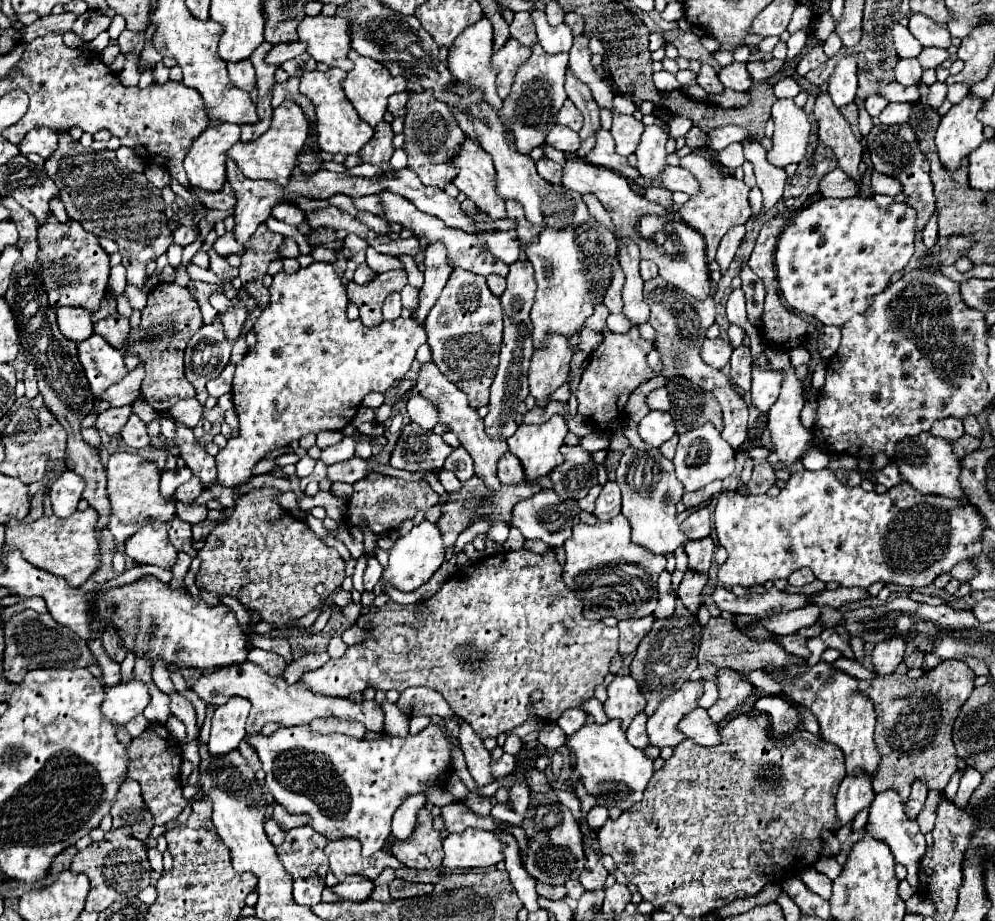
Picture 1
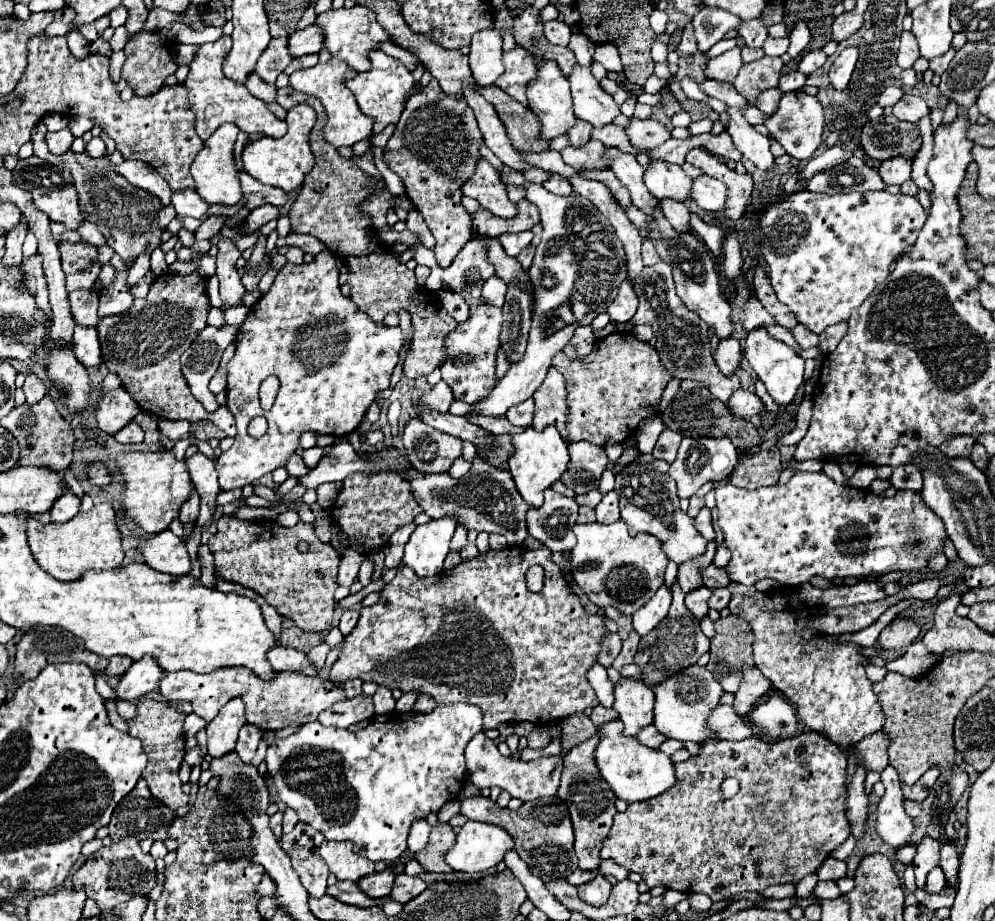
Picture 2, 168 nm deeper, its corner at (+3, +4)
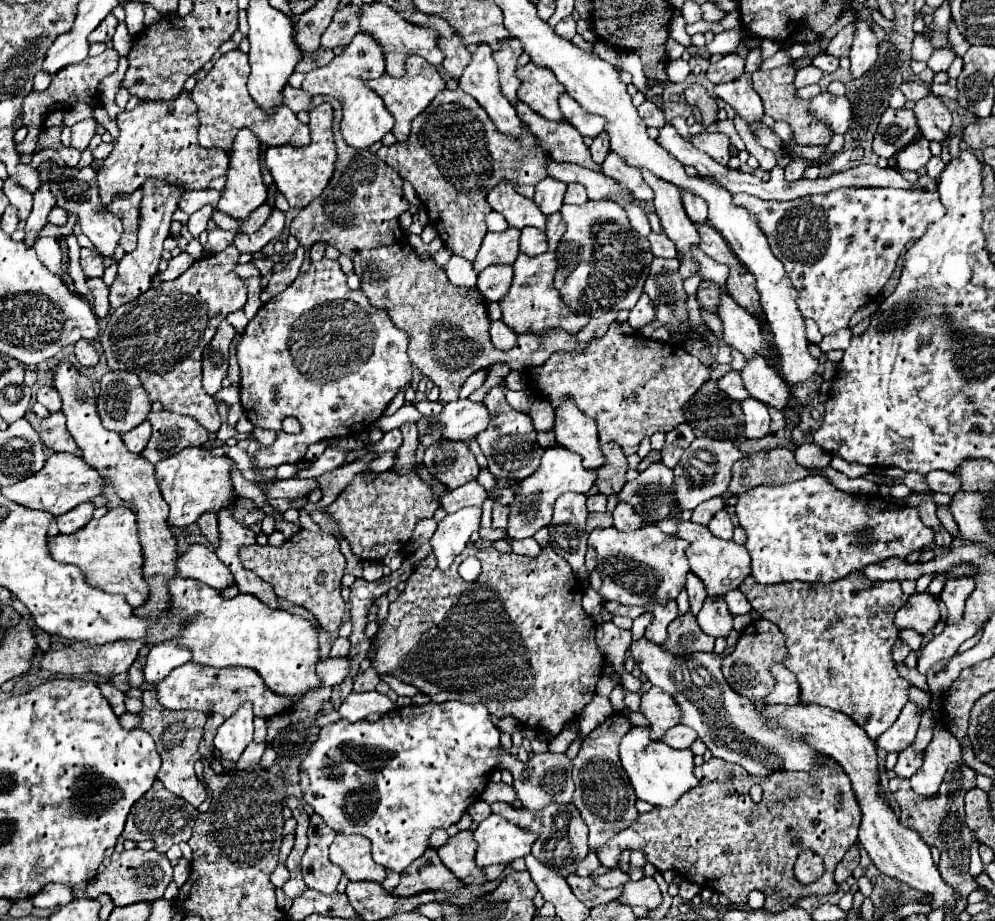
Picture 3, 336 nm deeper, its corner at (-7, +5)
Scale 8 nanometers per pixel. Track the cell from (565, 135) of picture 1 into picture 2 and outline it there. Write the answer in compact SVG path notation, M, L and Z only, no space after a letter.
M590 140L584 146L576 148L576 146L566 146L564 150L560 150L562 158L566 164L570 164L574 170L580 168L590 168L590 170L604 170L608 168L608 164L602 160L606 146L602 142Z

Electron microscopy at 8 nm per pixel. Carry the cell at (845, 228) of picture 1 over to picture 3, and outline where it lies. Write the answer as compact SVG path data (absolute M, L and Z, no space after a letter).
M844 187L826 195L806 195L792 201L764 201L746 193L734 195L738 207L748 209L760 219L766 231L772 253L782 261L794 289L800 293L798 307L806 319L818 323L822 335L830 335L848 327L856 309L876 301L882 287L896 269L902 249L924 235L926 227L944 215L944 205L938 191L906 191L906 189L878 189L878 187Z

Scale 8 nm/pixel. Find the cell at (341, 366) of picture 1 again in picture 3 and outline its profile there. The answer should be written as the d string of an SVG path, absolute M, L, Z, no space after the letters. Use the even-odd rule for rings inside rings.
M324 257L322 261L312 263L310 269L300 273L288 289L264 303L256 317L250 319L240 343L236 345L242 371L242 407L254 427L274 429L278 433L278 439L270 447L258 451L256 469L266 473L282 463L296 465L304 459L306 449L312 443L346 437L354 431L372 427L388 403L412 383L412 363L406 353L408 341L408 335L392 323L384 309L376 309L360 289L352 291L346 285L346 275L334 259ZM286 417L296 417L302 425L302 433L286 433L282 429Z

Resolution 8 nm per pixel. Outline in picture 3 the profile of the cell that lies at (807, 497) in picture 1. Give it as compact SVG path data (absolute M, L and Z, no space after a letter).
M812 475L780 487L756 487L742 493L736 503L736 517L746 531L746 549L752 557L752 577L758 583L832 583L844 579L848 573L868 567L870 563L882 563L890 557L906 559L912 551L924 549L932 543L934 531L926 527L916 507L902 507L887 501L880 495L850 495L832 487L824 477Z

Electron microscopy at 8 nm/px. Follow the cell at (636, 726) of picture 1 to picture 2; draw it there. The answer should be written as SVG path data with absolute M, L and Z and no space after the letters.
M650 724L650 726L644 726L644 728L636 734L636 740L642 742L642 744L646 744L648 748L658 748L658 744L664 742L666 738L664 738L658 730L654 730L654 726Z

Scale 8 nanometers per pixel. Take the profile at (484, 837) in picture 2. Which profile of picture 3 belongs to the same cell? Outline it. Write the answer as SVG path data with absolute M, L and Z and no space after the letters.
M490 815L474 831L478 843L476 865L488 867L492 863L512 863L518 857L526 857L532 849L532 843L538 839L536 833L530 833L500 815Z

